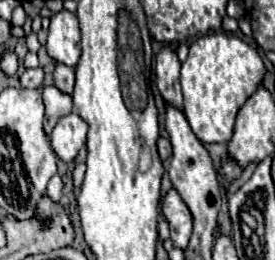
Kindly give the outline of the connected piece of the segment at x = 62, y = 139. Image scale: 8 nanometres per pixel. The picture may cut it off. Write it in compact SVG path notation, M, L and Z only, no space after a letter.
M77 113L63 115L51 133L53 151L63 161L73 161L75 155L79 153L79 149L85 147L87 129L89 129L89 125Z

